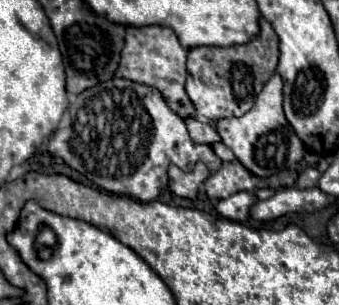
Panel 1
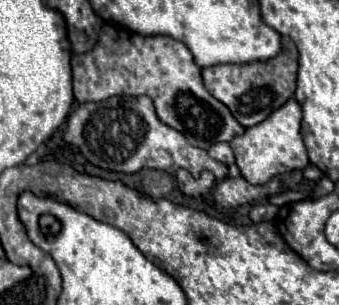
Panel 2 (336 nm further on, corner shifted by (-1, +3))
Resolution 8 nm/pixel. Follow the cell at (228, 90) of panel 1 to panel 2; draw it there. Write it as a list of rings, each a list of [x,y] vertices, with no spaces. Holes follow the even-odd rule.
[[[282,36],[282,48],[286,48],[286,64],[284,56],[276,56],[266,62],[248,62],[248,64],[216,64],[212,68],[202,70],[206,90],[226,104],[232,116],[244,126],[254,126],[270,116],[276,108],[280,108],[288,98],[292,98],[296,90],[296,72],[298,72],[298,52],[294,42],[288,36]]]

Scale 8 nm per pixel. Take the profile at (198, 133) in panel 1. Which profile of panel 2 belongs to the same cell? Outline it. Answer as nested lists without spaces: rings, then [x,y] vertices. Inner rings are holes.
[[[218,142],[218,144],[212,144],[208,148],[208,154],[218,160],[218,162],[224,162],[224,164],[232,164],[234,162],[234,154],[232,154],[232,148],[226,144],[226,142]]]

